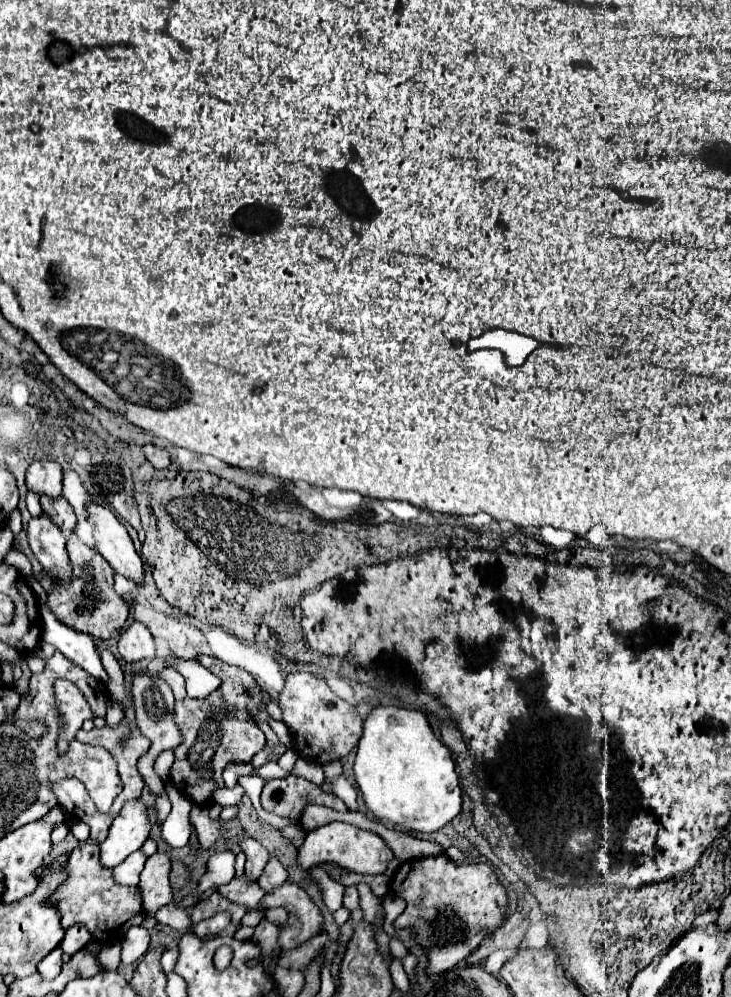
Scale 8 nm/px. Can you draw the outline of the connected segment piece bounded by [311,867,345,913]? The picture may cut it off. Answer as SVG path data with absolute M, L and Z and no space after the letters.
M313 867L311 877L315 883L319 883L323 901L332 913L343 906L344 885L331 879L321 867Z

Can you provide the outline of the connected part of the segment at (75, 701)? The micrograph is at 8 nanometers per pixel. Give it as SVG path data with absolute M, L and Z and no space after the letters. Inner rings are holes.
M55 679L53 693L55 693L57 713L59 713L59 723L61 723L59 739L57 739L57 753L65 755L71 739L81 729L83 721L93 719L93 715L91 715L91 709L87 705L85 697L71 681Z

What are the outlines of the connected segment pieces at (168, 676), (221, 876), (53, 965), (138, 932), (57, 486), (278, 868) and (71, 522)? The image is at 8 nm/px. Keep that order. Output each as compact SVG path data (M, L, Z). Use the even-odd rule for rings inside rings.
M167 667L159 673L159 677L171 687L173 693L175 693L175 699L183 699L185 697L185 681L181 677L181 673L177 673L175 669Z
M221 851L209 857L207 861L207 873L201 877L199 887L195 889L193 897L185 897L185 905L193 905L199 901L199 895L211 887L227 885L235 875L235 853L233 851Z
M57 947L51 955L47 955L45 963L37 967L37 971L43 975L43 979L53 979L53 977L57 977L57 975L59 975L61 965L63 965L61 957L63 957L63 949L61 949L61 947Z
M131 927L125 935L125 939L121 941L123 951L121 951L121 961L125 965L135 963L139 957L145 955L147 947L149 947L149 931L143 927Z
M33 461L27 469L27 487L37 495L59 499L63 495L61 467L53 461Z
M271 857L269 863L267 863L267 867L265 867L263 877L259 877L259 887L265 893L271 893L277 887L281 887L285 881L287 881L287 871L283 869L283 865L275 857Z
M65 497L59 499L59 503L51 503L51 499L41 499L41 505L45 515L51 519L51 523L55 521L55 525L59 525L59 529L69 537L77 525L77 517L73 507L65 501Z

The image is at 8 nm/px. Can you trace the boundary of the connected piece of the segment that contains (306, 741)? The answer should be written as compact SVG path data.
M291 673L287 675L285 689L279 697L279 707L283 711L283 721L293 733L299 755L313 759L317 763L337 761L341 755L347 755L361 739L361 723L353 705L339 699L327 685L325 679L319 679L311 673Z

